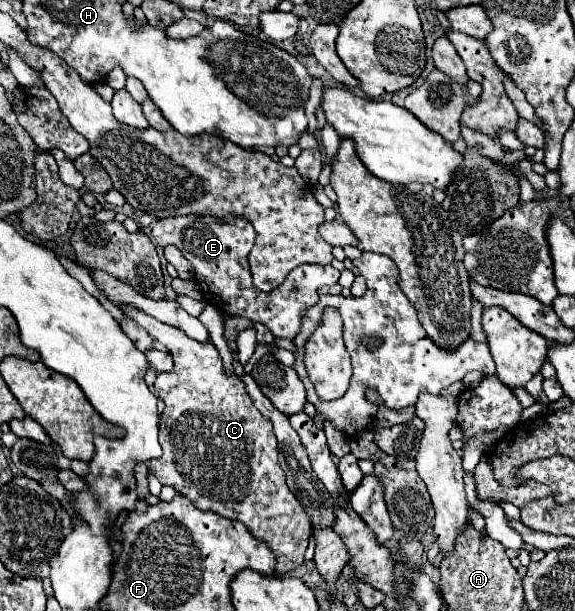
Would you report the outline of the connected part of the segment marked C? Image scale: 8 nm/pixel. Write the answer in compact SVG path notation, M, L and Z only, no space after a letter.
M121 305L121 311L131 317L133 321L137 321L141 327L147 329L147 333L151 337L155 337L161 345L165 345L165 349L171 353L173 357L173 369L169 373L159 373L157 375L157 381L155 381L155 393L157 397L163 399L165 403L165 411L161 415L161 423L159 423L159 443L163 450L163 457L157 459L157 461L151 461L149 467L155 467L157 471L157 479L161 481L161 485L171 485L173 489L177 489L179 495L185 495L197 509L203 509L203 511L213 511L221 517L227 517L227 519L235 519L235 521L241 521L257 539L265 541L269 545L269 549L273 551L277 563L275 563L275 575L283 575L283 573L289 573L293 569L297 569L301 563L303 563L303 555L305 555L305 549L309 545L309 535L311 535L311 517L305 513L305 509L301 507L299 499L289 491L287 483L285 483L285 475L283 475L283 469L279 467L277 463L277 439L271 431L271 423L267 423L267 419L263 419L263 415L259 415L259 411L255 411L255 405L247 399L247 391L243 389L243 383L239 381L237 375L225 375L223 371L223 363L219 361L219 351L215 349L213 343L201 343L201 341L195 341L191 337L187 337L183 331L179 331L177 327L171 327L171 325L165 325L165 323L159 323L157 319L151 319L147 313L135 309L135 307L123 307Z

